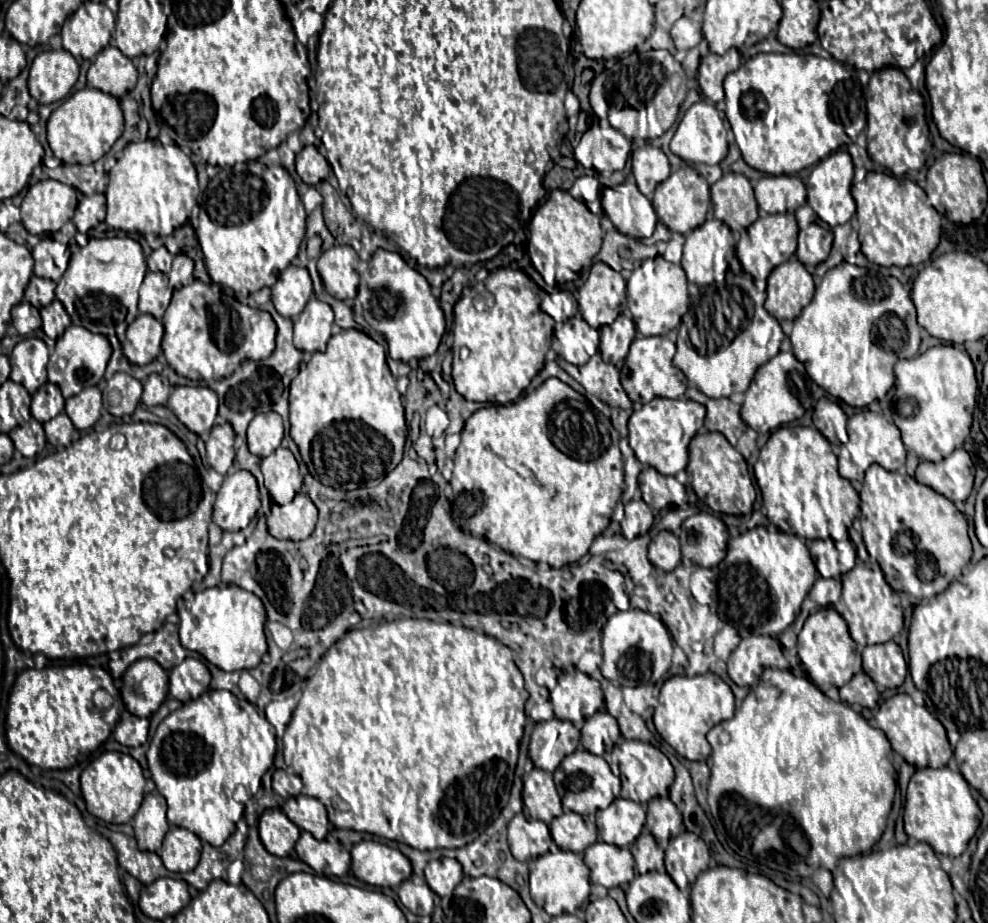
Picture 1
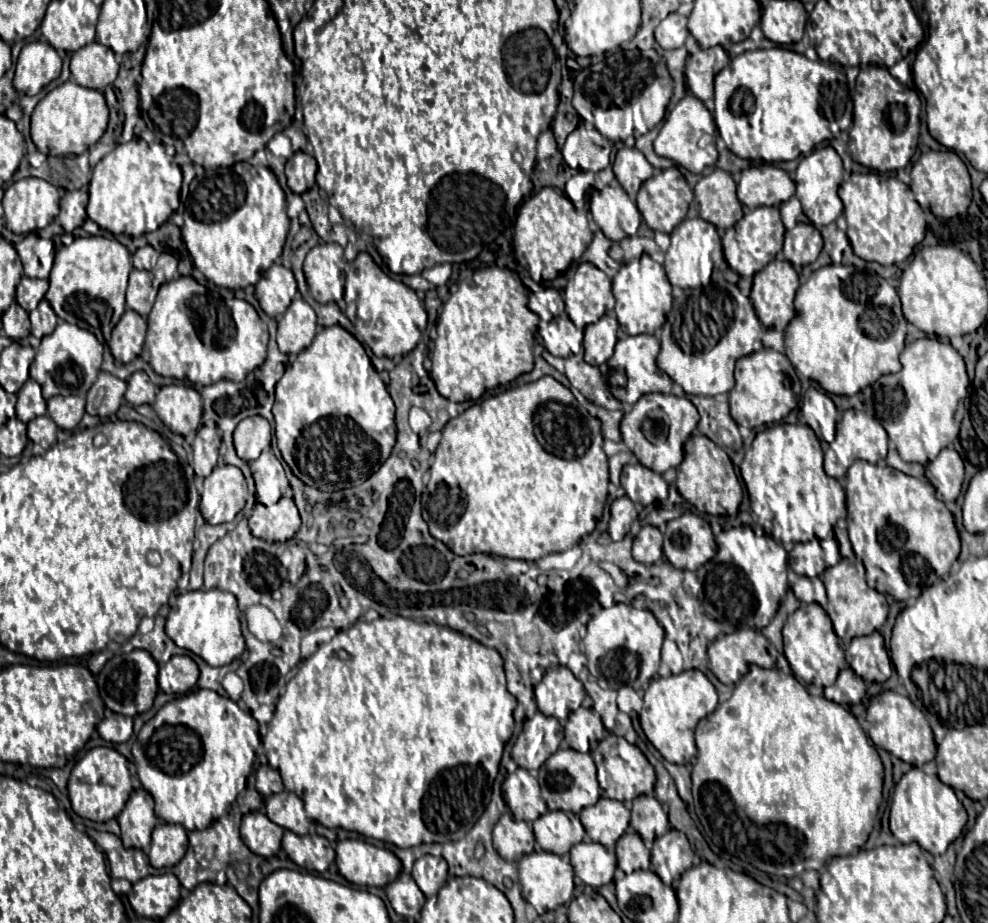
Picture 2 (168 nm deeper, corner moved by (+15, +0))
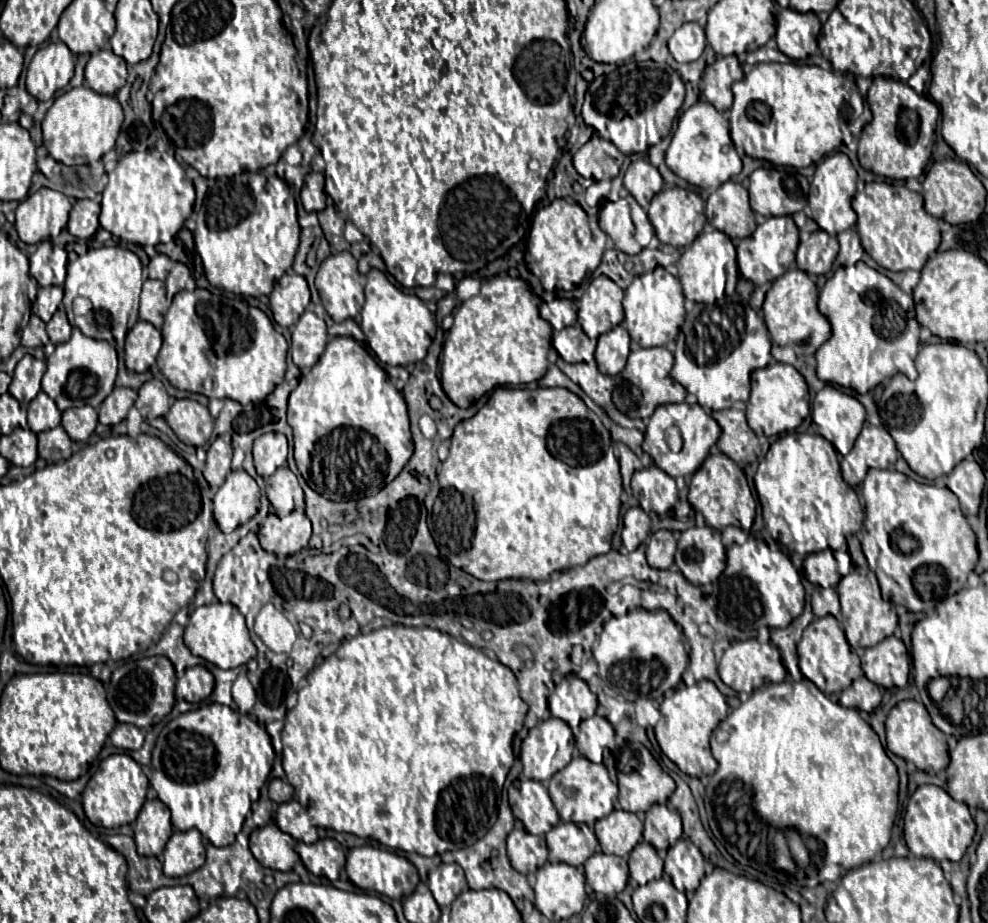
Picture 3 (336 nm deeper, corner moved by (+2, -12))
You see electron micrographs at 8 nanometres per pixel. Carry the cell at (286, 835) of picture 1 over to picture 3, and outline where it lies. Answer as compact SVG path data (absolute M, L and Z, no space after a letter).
M269 824L265 828L257 828L249 836L251 852L253 856L271 870L293 870L295 862L299 860L295 852L295 840L281 832L275 824Z

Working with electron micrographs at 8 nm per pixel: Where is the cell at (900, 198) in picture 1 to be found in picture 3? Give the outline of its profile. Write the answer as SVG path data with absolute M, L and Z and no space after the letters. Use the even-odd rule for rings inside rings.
M869 182L853 198L853 210L857 212L857 232L865 252L883 268L921 270L941 242L939 220L925 212L923 196L907 190L895 182ZM899 198L899 200L893 200Z

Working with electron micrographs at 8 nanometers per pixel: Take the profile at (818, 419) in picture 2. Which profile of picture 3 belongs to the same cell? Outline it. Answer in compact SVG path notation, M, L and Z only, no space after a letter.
M827 384L811 404L817 434L827 438L839 454L847 454L865 422L865 406L843 388Z

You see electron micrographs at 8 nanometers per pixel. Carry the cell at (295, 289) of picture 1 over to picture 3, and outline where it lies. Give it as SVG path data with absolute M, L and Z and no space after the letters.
M285 274L281 276L281 280L277 280L271 296L269 296L269 304L271 304L271 312L273 318L279 326L293 326L301 312L311 302L311 293L307 282L303 276L297 274Z

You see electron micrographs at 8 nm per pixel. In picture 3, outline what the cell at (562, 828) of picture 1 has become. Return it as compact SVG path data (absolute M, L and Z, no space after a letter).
M559 822L547 832L549 862L565 862L581 866L598 850L599 843L594 830L586 824Z

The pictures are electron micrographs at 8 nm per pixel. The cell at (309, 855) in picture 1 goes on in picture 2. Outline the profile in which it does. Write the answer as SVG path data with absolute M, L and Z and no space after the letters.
M290 830L284 832L282 848L288 858L308 872L324 872L334 862L334 848L324 836L298 836Z

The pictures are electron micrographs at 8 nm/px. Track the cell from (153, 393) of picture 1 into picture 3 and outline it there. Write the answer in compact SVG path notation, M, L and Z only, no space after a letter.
M159 380L145 382L139 388L139 398L135 402L135 408L139 408L147 420L165 416L169 412L169 396L165 392L165 386Z

